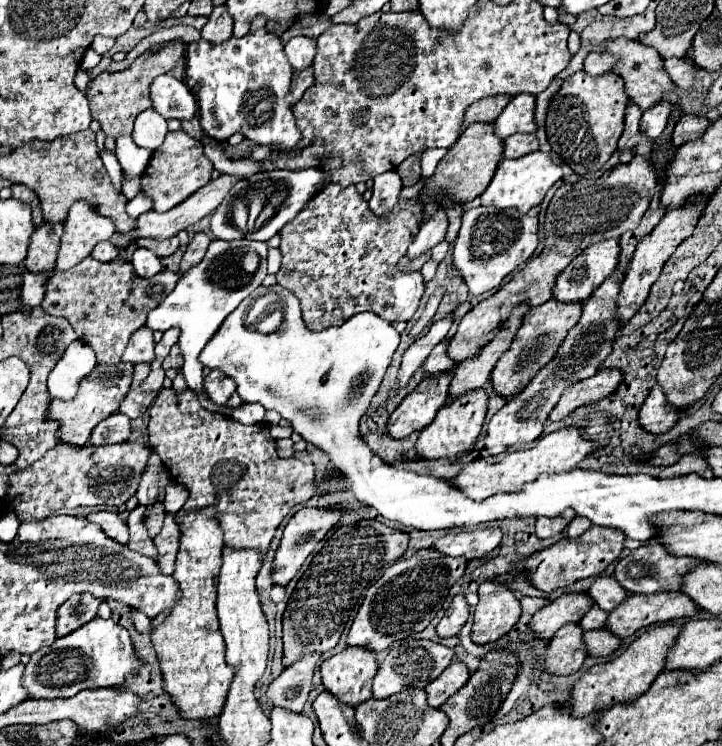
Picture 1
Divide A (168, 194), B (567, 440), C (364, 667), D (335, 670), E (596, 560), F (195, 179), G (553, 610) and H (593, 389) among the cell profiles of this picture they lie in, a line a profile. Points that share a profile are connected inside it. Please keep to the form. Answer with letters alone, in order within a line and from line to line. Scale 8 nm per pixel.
A F
B
C D
E
G
H

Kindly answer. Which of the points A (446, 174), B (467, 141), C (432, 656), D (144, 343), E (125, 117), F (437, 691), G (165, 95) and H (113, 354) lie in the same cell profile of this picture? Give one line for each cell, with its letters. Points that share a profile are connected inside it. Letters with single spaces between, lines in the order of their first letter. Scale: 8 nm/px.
A B
C
D
E
F
G
H

